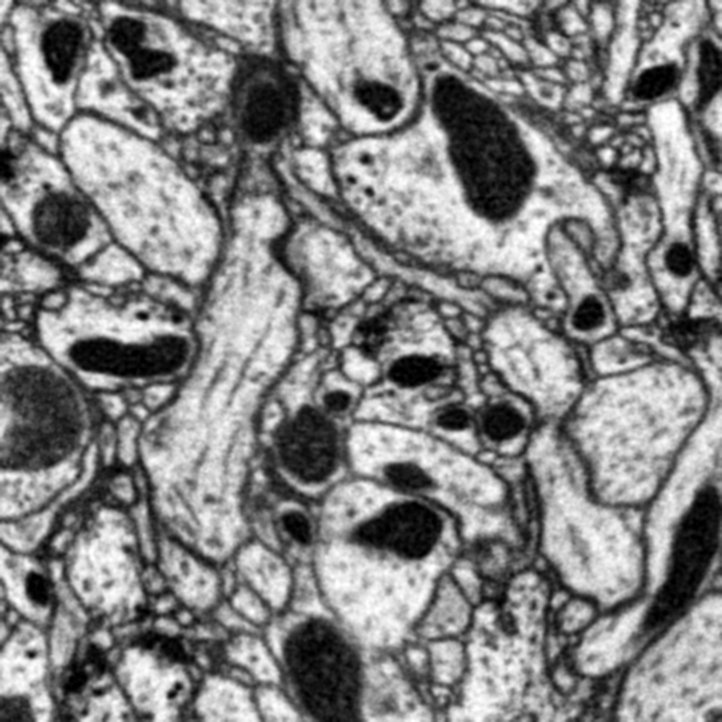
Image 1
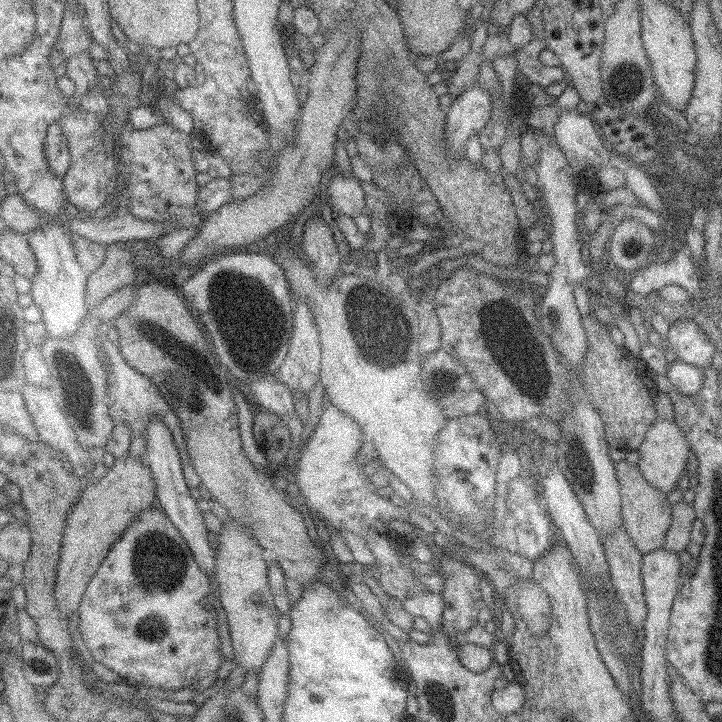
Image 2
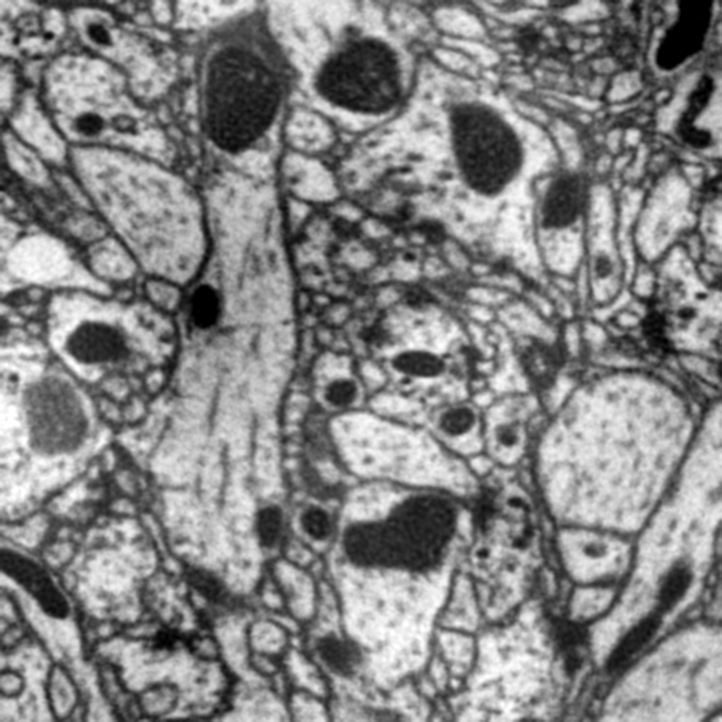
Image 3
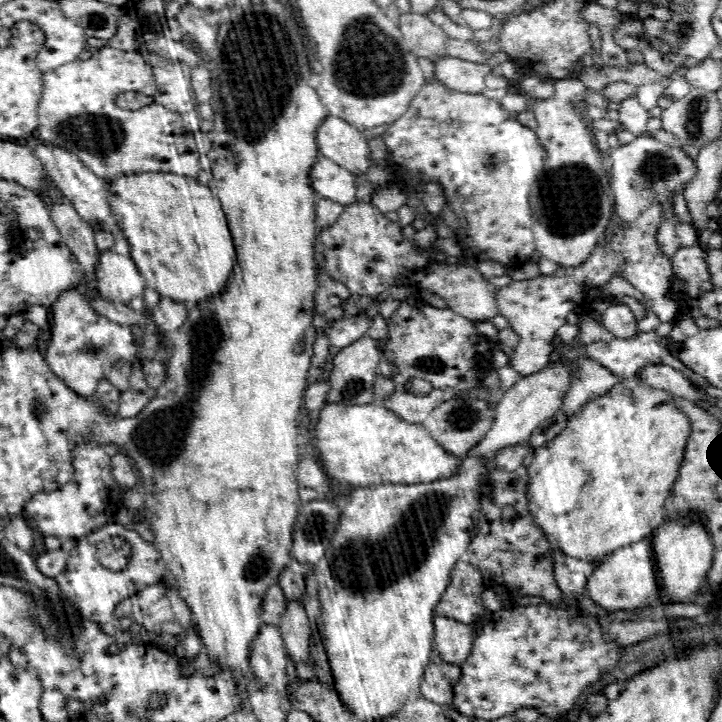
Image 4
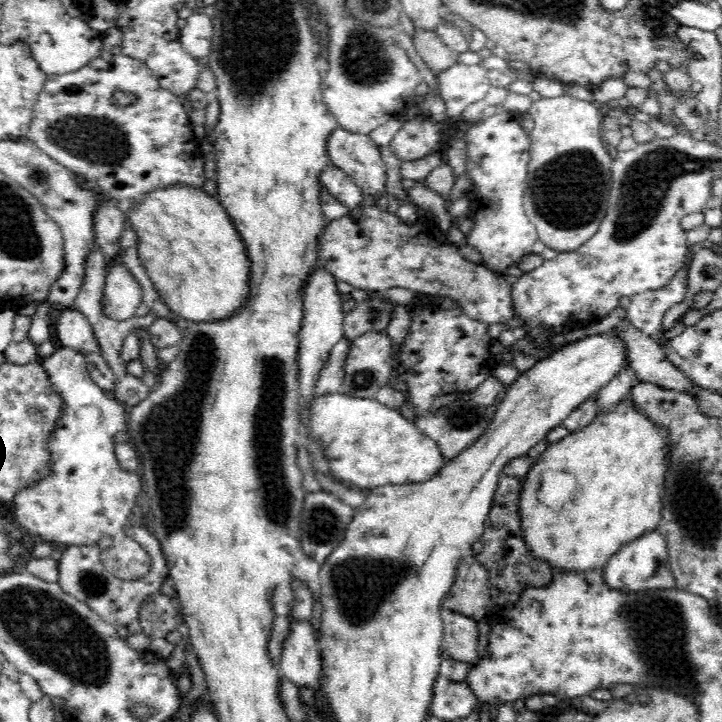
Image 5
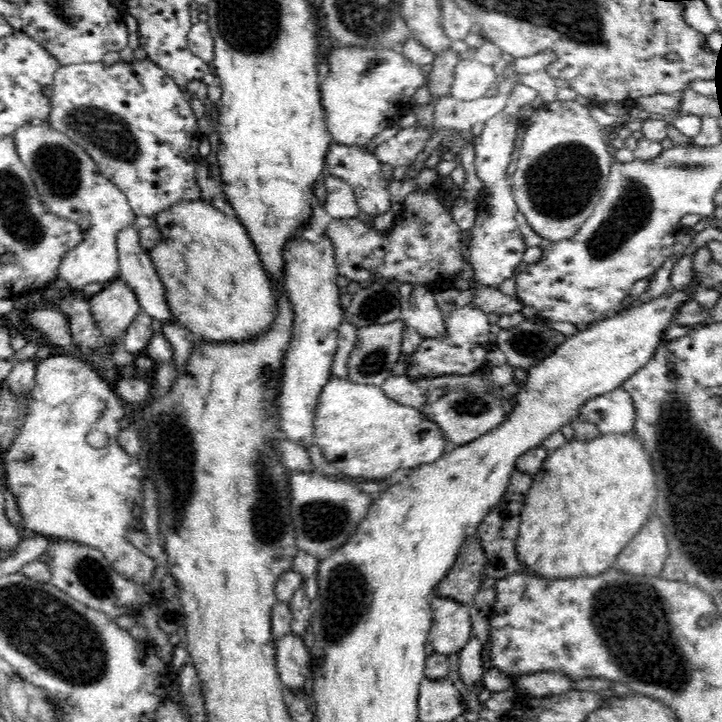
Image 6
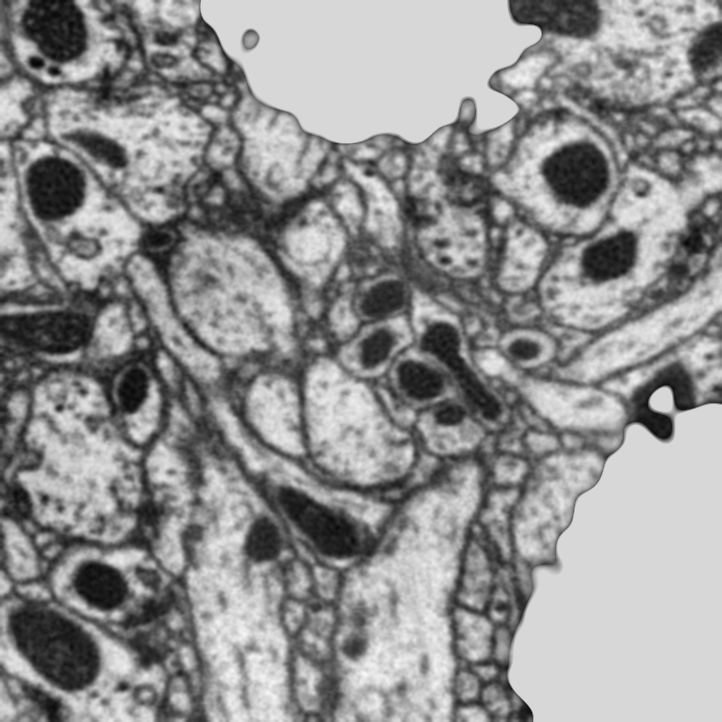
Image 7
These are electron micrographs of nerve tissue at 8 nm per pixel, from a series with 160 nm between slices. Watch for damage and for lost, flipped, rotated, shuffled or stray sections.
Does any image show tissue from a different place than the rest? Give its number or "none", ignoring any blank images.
2

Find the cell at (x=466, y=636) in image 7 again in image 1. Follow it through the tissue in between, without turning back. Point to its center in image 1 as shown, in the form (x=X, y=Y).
(x=448, y=662)

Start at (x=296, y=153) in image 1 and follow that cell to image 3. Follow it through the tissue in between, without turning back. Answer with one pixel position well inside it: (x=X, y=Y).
(x=304, y=176)

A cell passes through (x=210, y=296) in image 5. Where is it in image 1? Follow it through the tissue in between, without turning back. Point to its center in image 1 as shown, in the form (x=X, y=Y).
(x=156, y=212)

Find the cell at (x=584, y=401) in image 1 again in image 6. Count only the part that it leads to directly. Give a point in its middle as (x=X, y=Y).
(x=590, y=501)

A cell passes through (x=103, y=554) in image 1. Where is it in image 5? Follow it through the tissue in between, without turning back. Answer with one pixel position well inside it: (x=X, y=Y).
(x=80, y=572)

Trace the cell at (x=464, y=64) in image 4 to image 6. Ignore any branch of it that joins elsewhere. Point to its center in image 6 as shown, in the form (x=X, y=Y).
(x=472, y=80)

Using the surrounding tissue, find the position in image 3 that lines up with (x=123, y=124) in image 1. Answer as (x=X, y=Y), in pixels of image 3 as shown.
(x=109, y=132)

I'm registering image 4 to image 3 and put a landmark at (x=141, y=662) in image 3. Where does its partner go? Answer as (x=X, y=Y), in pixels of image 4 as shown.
(x=138, y=666)

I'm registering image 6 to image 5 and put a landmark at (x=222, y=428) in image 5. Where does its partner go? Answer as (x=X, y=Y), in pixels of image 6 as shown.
(x=217, y=433)

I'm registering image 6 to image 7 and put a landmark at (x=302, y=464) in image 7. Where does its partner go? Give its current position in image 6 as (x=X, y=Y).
(x=308, y=463)

